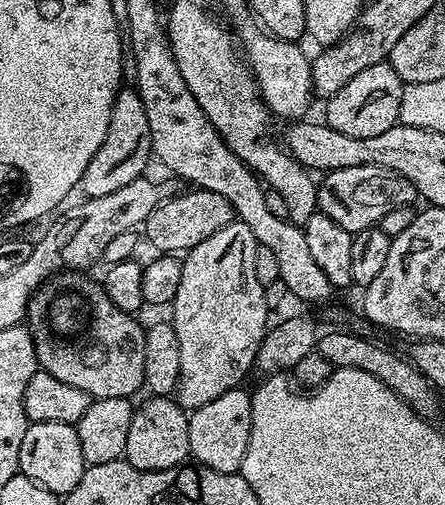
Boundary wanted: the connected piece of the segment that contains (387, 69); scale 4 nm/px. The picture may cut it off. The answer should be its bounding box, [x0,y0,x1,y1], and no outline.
[324,64,405,139]

